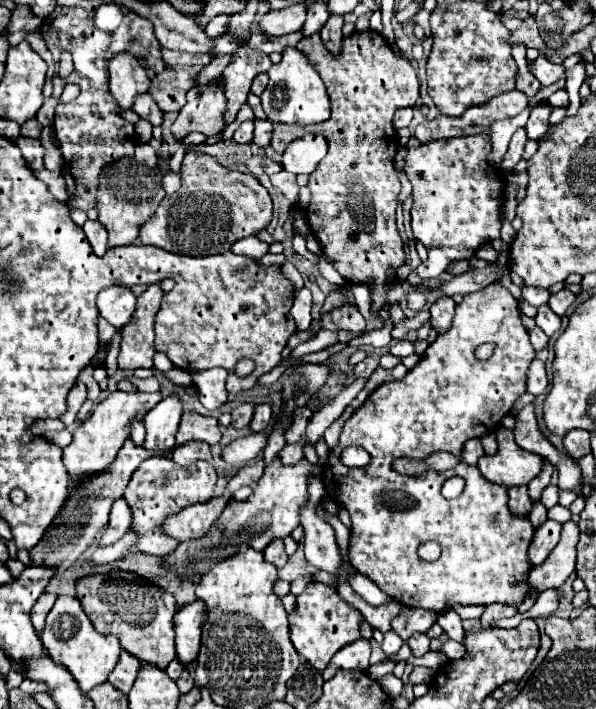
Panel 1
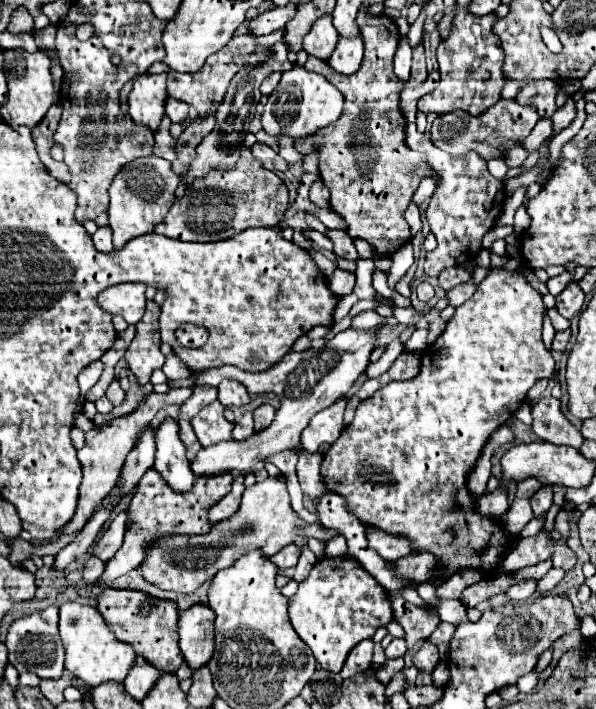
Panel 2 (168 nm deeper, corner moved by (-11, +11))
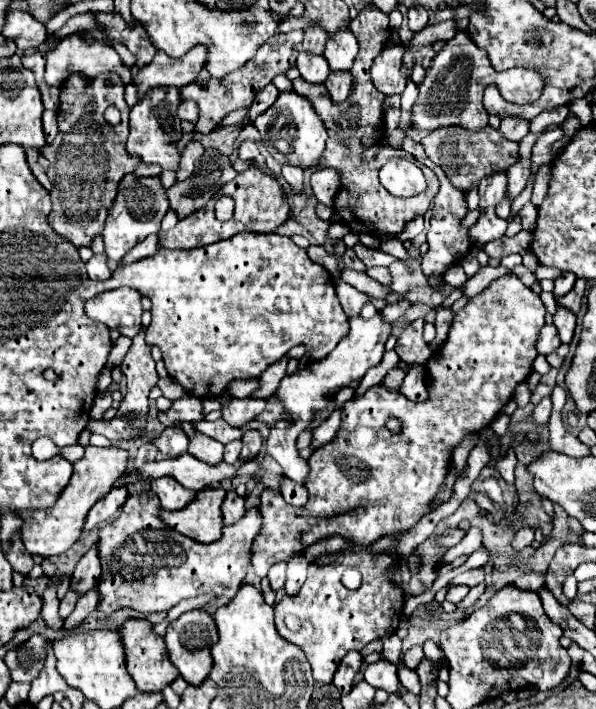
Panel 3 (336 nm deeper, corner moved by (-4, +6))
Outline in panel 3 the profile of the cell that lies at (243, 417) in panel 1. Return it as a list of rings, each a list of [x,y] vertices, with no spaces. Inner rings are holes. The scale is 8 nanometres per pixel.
[[[232,441],[226,445],[226,451],[224,451],[224,461],[226,463],[236,463],[238,461],[238,455],[240,455],[240,449],[242,449],[242,441]]]

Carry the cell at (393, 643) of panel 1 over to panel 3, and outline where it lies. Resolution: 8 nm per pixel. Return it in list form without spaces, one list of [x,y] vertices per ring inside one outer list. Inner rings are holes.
[[[376,661],[366,667],[364,679],[376,687],[384,689],[386,693],[396,693],[398,691],[398,675],[396,675],[396,665],[388,661]]]

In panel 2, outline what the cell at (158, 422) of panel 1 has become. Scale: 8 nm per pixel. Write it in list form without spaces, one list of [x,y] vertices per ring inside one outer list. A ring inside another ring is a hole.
[[[165,418],[155,432],[157,452],[155,470],[175,488],[177,492],[187,492],[195,480],[191,472],[191,462],[187,460],[187,448],[179,438],[179,424],[173,418]]]

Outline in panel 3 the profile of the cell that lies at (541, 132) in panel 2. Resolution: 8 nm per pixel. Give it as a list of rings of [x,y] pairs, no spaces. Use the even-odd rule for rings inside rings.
[[[530,159],[526,161],[518,161],[516,165],[512,165],[512,169],[508,169],[508,189],[506,189],[506,197],[510,201],[514,201],[520,191],[526,187],[528,177],[530,177]]]

